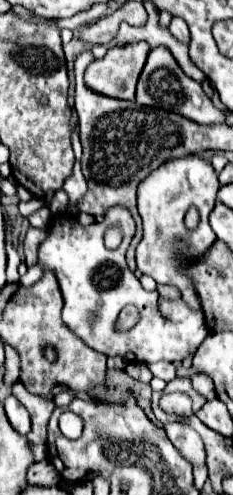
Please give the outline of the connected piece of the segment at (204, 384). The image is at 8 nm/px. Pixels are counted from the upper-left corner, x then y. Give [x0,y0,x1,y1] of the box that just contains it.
[192,375,216,399]

